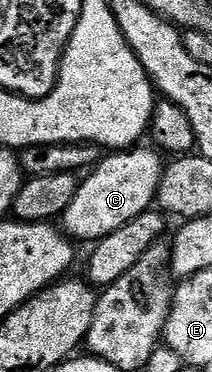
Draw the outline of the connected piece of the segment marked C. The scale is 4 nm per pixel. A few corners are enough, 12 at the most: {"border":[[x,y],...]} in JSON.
{"border":[[102,156],[59,218],[96,243],[154,208],[163,157]]}

